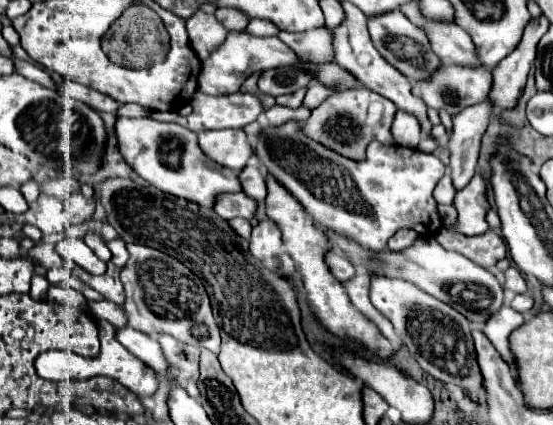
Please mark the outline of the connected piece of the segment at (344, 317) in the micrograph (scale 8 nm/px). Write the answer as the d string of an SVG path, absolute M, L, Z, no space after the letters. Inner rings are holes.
M267 175L267 199L265 199L265 205L267 205L267 215L279 225L281 233L283 233L283 243L289 251L289 255L293 257L295 265L297 265L297 271L301 275L301 281L307 289L307 299L313 307L313 313L317 315L317 319L337 337L341 339L355 339L355 341L361 341L369 351L373 351L375 355L387 359L395 353L395 349L391 347L391 343L381 335L381 331L369 321L365 319L349 301L343 285L331 275L329 267L325 265L323 261L323 255L325 251L329 251L329 243L325 241L327 237L323 235L323 231L319 227L313 225L313 219L309 219L309 215L305 213L305 209L297 203L297 199L285 189L281 187L271 175Z

